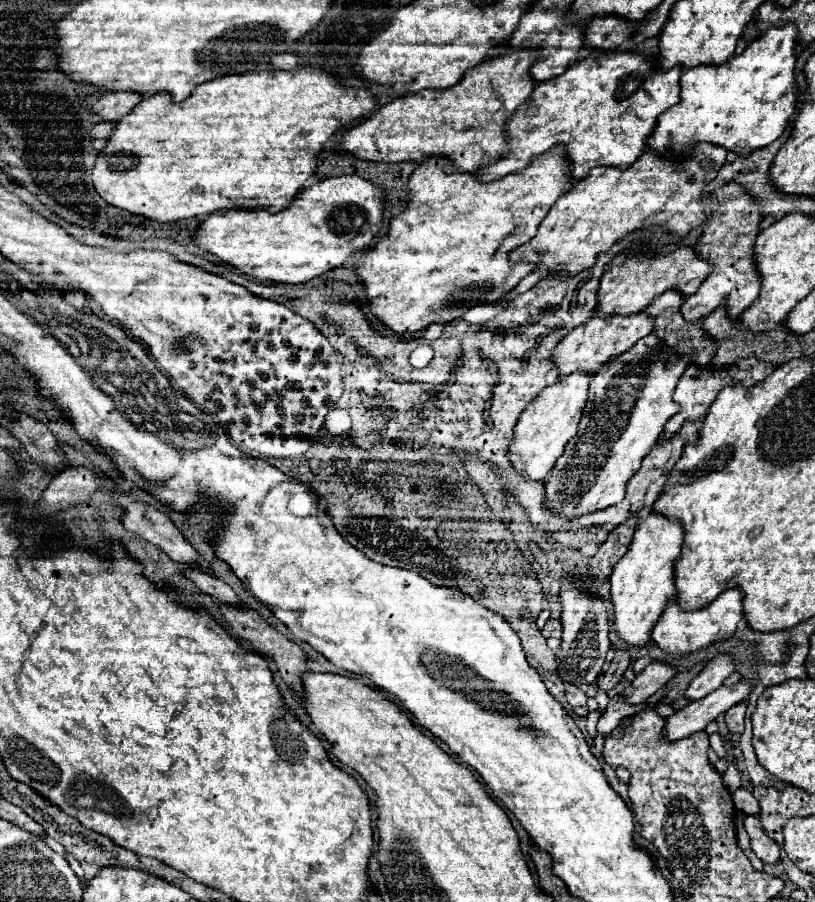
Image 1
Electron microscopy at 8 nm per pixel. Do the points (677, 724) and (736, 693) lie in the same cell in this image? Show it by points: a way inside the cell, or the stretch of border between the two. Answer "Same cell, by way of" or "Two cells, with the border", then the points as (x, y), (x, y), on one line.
Same cell, by way of (689, 723)

